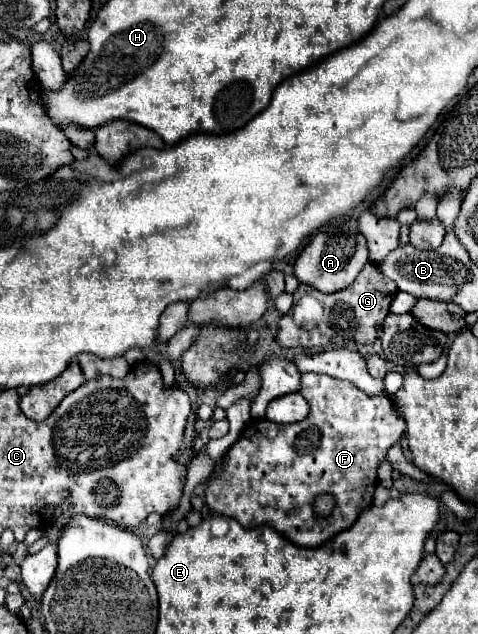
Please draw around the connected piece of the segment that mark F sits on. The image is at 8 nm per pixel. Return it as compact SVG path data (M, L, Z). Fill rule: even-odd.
M302 374L300 394L310 404L310 414L302 422L274 424L266 418L250 418L246 422L240 438L228 448L222 470L212 474L206 482L206 504L212 512L238 520L244 528L270 524L296 546L314 548L340 530L350 528L358 514L372 506L374 488L378 484L376 470L386 460L388 450L400 442L406 426L394 412L388 394L382 398L370 398L356 386L350 386L350 382L334 380L326 374ZM318 494L334 494L336 498L336 508L328 518L316 516L312 510L312 502Z

